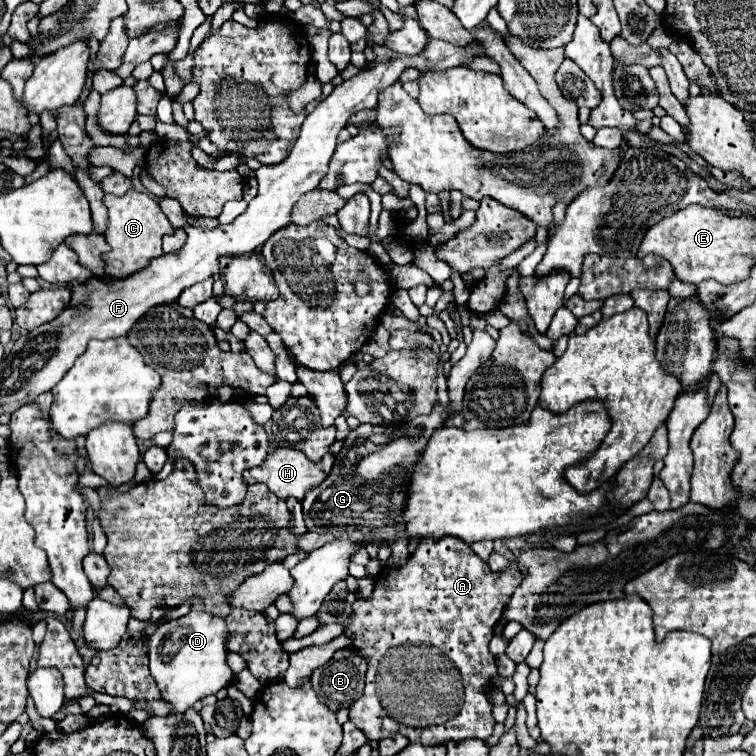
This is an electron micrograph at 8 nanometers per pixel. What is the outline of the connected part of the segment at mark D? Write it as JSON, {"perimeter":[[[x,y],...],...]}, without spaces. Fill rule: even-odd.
{"perimeter":[[[190,611],[184,617],[170,619],[168,623],[160,625],[156,633],[148,639],[150,673],[158,683],[162,699],[174,705],[172,711],[184,713],[202,697],[216,695],[222,687],[232,683],[234,673],[226,663],[228,655],[226,641],[228,641],[226,621],[202,611]]]}

